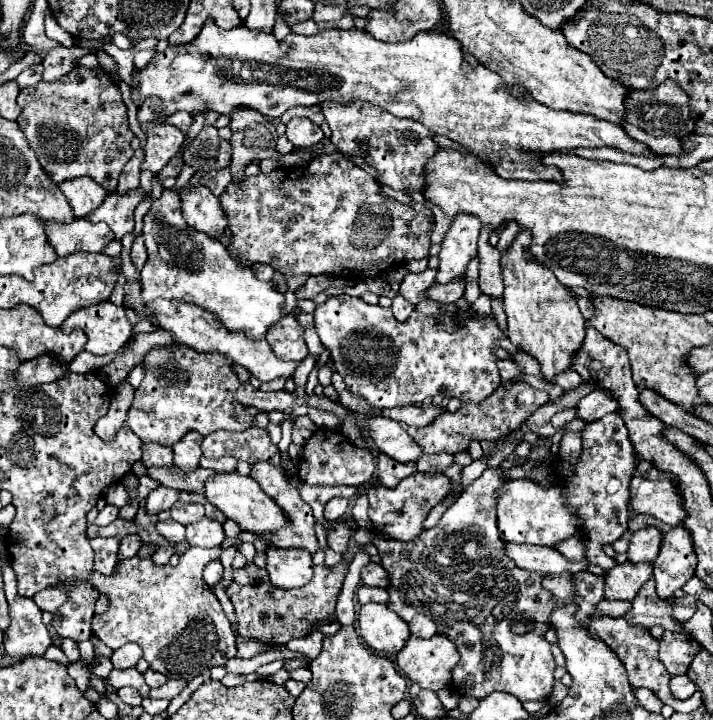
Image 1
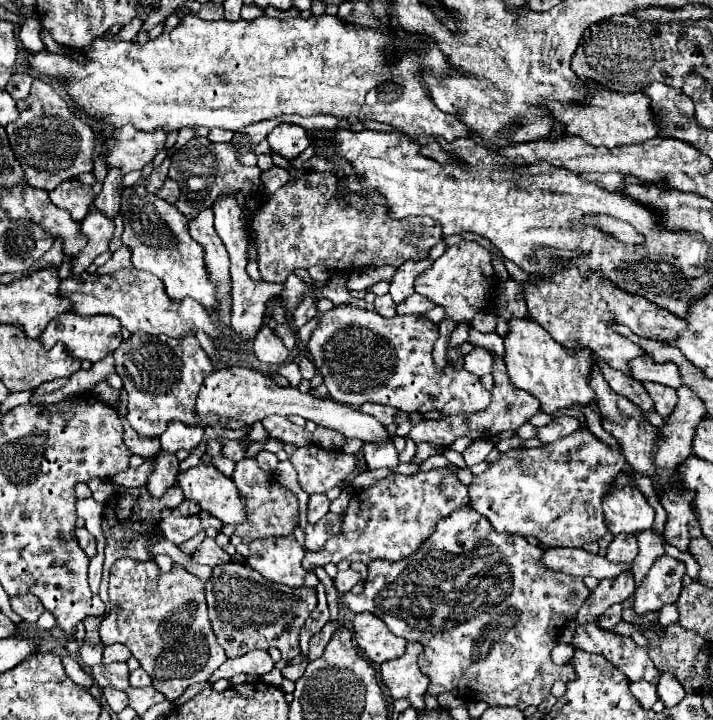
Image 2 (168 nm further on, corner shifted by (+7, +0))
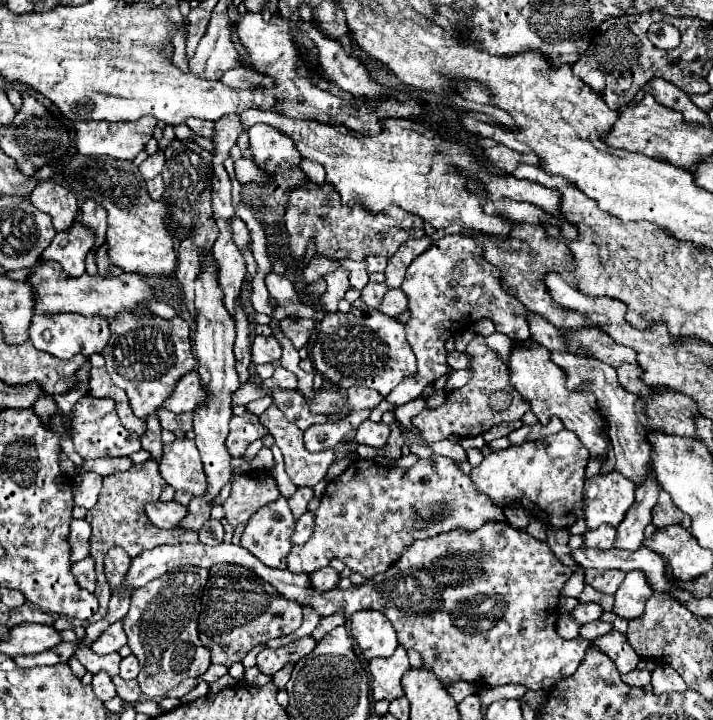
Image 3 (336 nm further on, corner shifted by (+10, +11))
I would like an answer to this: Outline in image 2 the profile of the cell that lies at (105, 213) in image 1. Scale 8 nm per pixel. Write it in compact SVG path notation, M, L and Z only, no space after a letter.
M93 210L81 222L81 234L87 238L87 246L77 256L71 258L71 274L73 276L85 272L99 254L107 252L109 240L113 238L113 220L105 218L97 210Z

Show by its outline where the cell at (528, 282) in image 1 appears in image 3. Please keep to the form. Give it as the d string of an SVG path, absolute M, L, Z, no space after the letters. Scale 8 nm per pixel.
M514 343L510 357L508 357L508 371L510 371L510 383L512 387L522 393L530 401L530 409L538 417L542 425L548 423L552 415L560 417L564 427L574 431L578 439L586 445L592 457L596 455L606 455L608 453L608 441L606 441L606 423L598 413L598 403L594 401L594 393L584 389L584 391L570 391L566 387L566 371L560 369L552 359L550 351L544 345L532 343L532 345L522 345Z

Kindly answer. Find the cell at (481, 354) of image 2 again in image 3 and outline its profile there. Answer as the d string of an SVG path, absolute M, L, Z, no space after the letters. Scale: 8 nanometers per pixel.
M452 351L452 353L448 353L448 365L452 367L452 369L466 369L470 363L470 355L466 355L464 351L460 353L460 351Z

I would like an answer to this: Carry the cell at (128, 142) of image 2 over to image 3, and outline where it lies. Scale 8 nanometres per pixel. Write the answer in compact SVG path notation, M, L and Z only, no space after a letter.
M140 117L138 121L120 121L120 123L110 123L110 121L82 121L76 123L76 149L82 155L108 155L114 159L134 159L146 143L154 137L156 129L154 117Z

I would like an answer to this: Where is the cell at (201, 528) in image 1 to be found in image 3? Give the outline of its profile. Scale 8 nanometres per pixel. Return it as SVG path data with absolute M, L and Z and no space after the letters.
M158 501L154 505L148 505L146 513L154 525L162 529L174 529L188 515L188 507L176 501L168 501L168 503Z

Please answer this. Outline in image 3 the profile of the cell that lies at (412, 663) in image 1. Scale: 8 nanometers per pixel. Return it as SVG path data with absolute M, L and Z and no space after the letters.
M398 647L392 657L376 657L368 665L372 677L372 697L378 699L396 699L404 695L402 677L410 671L408 653L404 647Z

